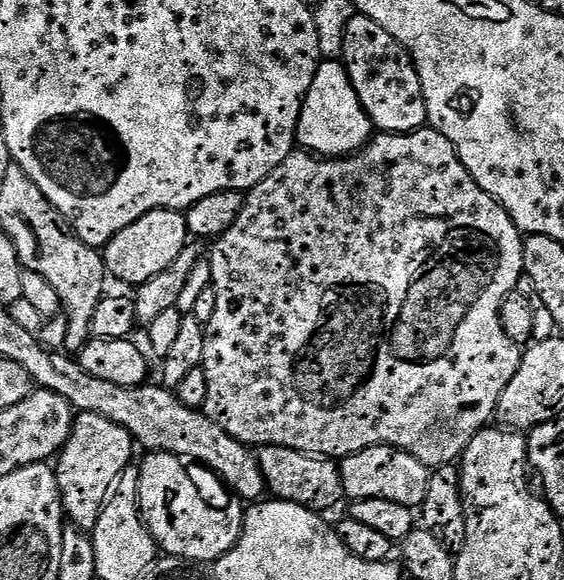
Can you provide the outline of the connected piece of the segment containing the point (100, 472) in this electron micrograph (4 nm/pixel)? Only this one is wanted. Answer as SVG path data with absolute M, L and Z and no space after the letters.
M77 413L75 417L72 435L69 438L67 435L58 454L60 463L55 463L54 469L67 521L77 530L90 532L98 524L98 516L124 475L124 469L133 465L134 440L126 428L114 424L114 420L106 420L106 416Z

